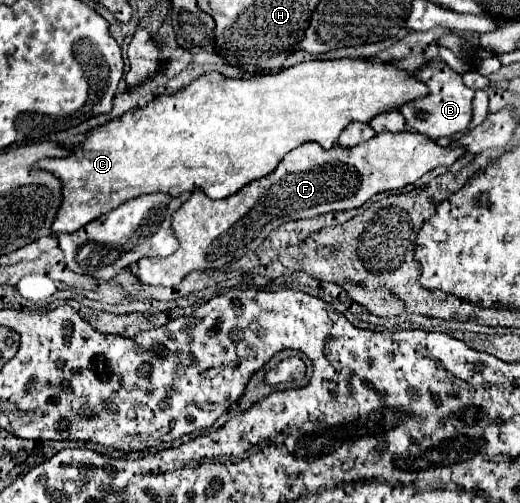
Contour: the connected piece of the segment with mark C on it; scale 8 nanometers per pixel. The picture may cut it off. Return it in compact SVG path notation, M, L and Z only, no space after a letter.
M369 58L301 62L277 74L251 78L227 78L219 72L207 72L171 96L157 96L145 108L129 110L119 120L93 128L89 138L77 146L71 156L37 162L37 168L59 176L63 182L63 202L51 230L53 234L71 234L115 206L153 192L181 196L185 192L203 190L209 198L233 196L251 180L271 174L283 156L297 146L317 142L325 150L333 148L347 124L355 120L367 124L377 114L397 110L405 102L427 94L429 88L415 80L413 72Z

